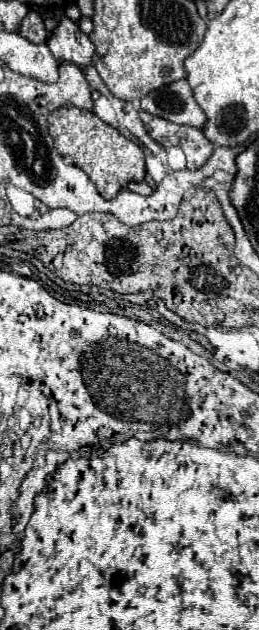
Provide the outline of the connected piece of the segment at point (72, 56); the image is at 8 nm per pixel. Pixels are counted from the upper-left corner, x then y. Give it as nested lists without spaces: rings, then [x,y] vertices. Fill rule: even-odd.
[[[65,16],[59,18],[57,26],[49,36],[47,46],[59,62],[69,62],[75,66],[91,64],[91,56],[95,52],[95,46],[89,40],[89,36],[83,34],[79,26]]]

